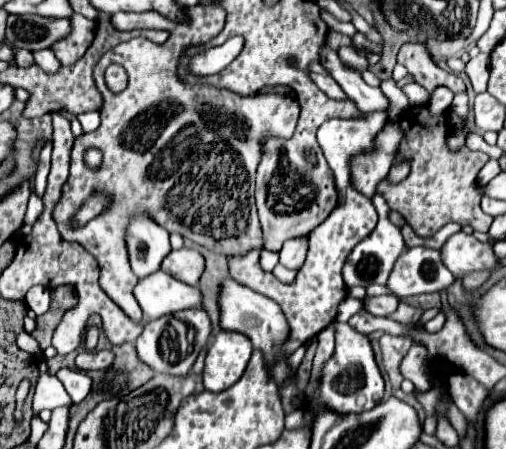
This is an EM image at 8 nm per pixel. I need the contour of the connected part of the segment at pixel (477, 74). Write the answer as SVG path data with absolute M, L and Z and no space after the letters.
M479 53L477 57L473 57L469 63L467 63L467 69L465 69L467 77L471 79L471 85L475 89L475 93L481 93L485 91L485 83L489 79L489 57Z

